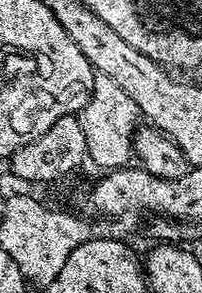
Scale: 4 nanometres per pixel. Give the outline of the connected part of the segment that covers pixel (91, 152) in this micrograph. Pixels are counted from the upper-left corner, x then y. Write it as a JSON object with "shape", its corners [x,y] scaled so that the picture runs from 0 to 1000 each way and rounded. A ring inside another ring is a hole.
{"shape":[[[470,259],[465,304],[381,403],[416,447],[426,532],[446,549],[465,546],[505,573],[495,580],[609,577],[649,560],[663,457],[693,427],[693,389],[673,352],[614,317],[594,290],[535,263]]]}

